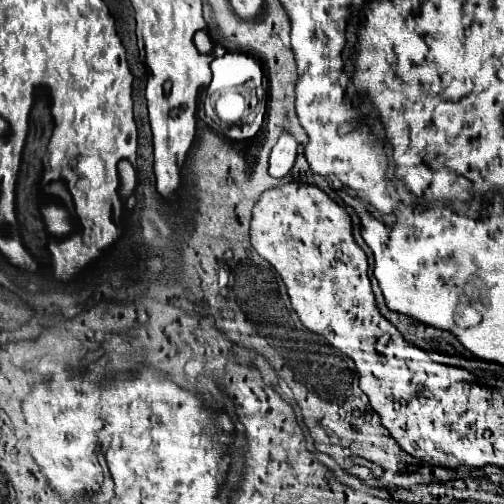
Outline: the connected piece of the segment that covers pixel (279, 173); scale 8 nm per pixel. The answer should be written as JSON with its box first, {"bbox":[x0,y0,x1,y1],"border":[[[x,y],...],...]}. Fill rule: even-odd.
{"bbox":[268,133,296,177],"border":[[[282,133],[282,137],[276,141],[272,153],[270,153],[270,167],[268,173],[272,177],[286,177],[292,169],[296,159],[296,139],[288,133]]]}

